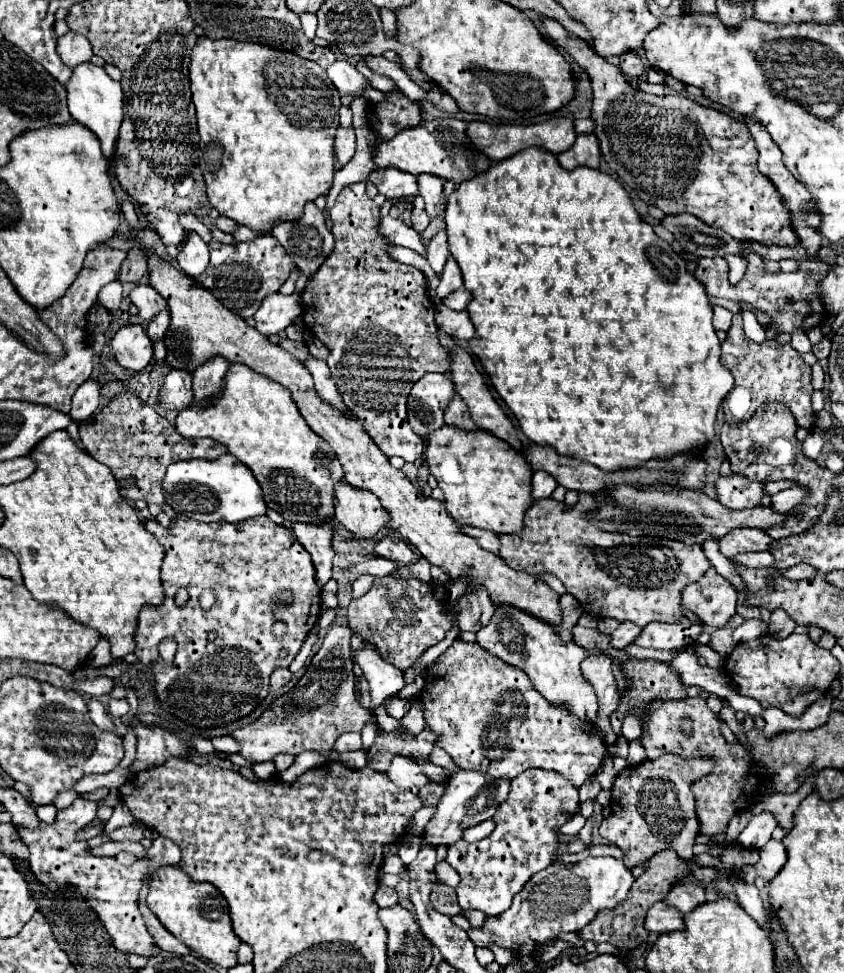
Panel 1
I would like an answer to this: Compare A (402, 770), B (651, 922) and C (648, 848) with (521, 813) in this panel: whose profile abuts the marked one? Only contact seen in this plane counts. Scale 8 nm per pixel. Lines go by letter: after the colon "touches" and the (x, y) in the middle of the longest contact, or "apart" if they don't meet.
A: apart
B: apart
C: apart

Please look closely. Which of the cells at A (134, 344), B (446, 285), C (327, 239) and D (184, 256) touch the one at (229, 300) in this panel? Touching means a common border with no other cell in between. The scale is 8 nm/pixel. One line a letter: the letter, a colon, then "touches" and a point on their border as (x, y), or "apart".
A: apart
B: apart
C: touches (290, 258)
D: touches (207, 262)

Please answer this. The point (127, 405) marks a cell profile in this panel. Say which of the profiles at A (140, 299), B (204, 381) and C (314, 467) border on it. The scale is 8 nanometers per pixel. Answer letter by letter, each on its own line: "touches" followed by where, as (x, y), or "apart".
A: apart
B: apart
C: touches (201, 437)

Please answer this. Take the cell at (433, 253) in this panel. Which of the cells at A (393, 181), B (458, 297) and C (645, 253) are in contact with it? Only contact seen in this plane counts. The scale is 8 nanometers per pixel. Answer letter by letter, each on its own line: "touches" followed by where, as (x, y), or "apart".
A: apart
B: apart
C: touches (446, 242)

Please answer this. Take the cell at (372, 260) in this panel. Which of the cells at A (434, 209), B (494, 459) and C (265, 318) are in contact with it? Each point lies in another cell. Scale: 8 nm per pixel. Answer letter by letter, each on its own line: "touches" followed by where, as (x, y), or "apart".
A: apart
B: touches (425, 447)
C: touches (301, 305)

